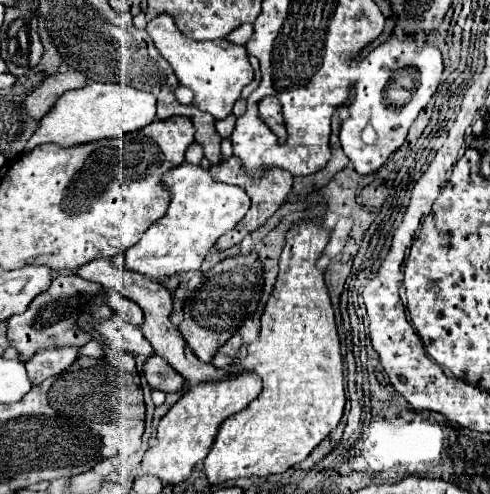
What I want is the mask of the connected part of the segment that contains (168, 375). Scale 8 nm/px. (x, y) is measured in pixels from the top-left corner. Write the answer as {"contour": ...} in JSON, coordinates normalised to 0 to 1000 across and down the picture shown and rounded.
{"contour":[[[320,717],[300,725],[292,737],[292,757],[304,781],[329,794],[361,794],[373,777],[373,765]]]}

